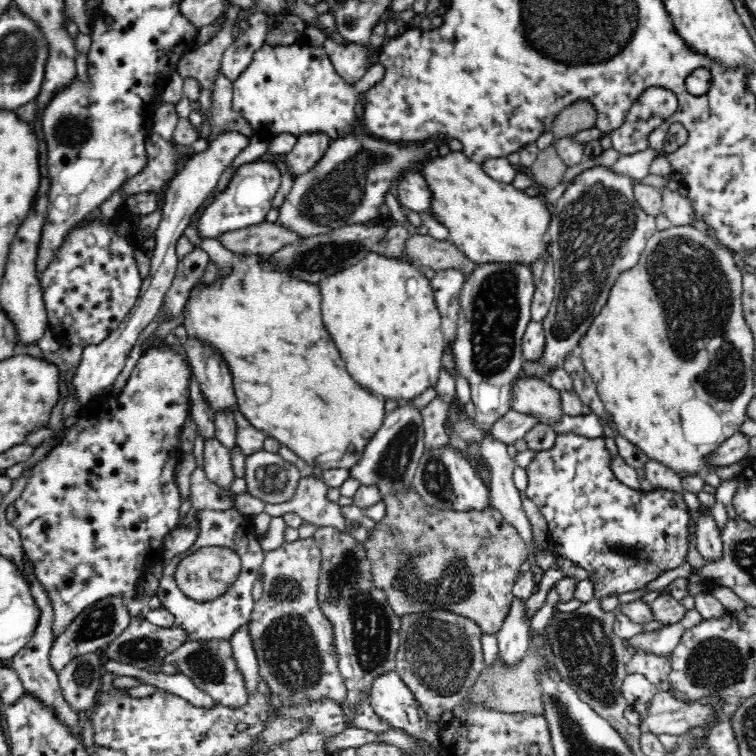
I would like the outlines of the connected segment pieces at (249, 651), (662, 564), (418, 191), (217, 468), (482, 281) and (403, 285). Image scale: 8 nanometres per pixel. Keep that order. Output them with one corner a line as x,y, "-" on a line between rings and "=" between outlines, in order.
244,625
233,632
231,648
233,658
238,663
238,669
244,676
246,689
250,696
250,694
258,692
260,674
257,655
255,654
254,644
248,628
248,625
=
566,432
557,434
555,446
548,451
537,452
530,464
525,468
528,477
528,484
525,489
525,494
530,500
533,500
538,506
540,512
546,519
548,532
551,540
551,548
557,555
561,555
568,560
578,564
587,570
590,574
590,581
594,585
594,597
598,599
606,598
610,595
619,595
623,592
632,592
632,590
638,590
645,588
644,586
652,580
656,580
664,570
676,568
681,562
687,558
688,554
688,533
690,527
693,526
691,520
691,513
689,512
688,505
685,503
683,496
668,490
666,488
658,489
654,488
650,491
642,489
632,489
626,484
616,479
614,472
610,469
612,462
612,456
606,448
605,436
601,438
585,438
584,436
578,436
578,433
=
410,169
395,184
394,193
401,206
424,214
432,206
432,192
417,169
=
214,436
212,440
205,440
203,457
203,470
207,478
228,489
236,477
229,450
=
484,263
478,265
466,275
459,297
459,316
457,333
453,344
455,364
468,380
471,400
475,405
476,426
488,432
498,418
502,418
510,409
511,384
516,380
523,366
523,336
531,317
531,303
535,294
532,269
524,263
=
369,252
356,264
321,278
317,284
322,295
321,312
326,330
336,342
352,378
384,399
399,403
411,401
430,386
436,386
443,367
441,315
432,290
431,280
414,262

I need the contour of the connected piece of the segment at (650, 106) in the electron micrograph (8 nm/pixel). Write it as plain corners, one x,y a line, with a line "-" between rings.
647,88
634,100
624,122
610,132
612,147
622,155
631,155
649,146
648,135
662,122
673,117
678,97
667,88

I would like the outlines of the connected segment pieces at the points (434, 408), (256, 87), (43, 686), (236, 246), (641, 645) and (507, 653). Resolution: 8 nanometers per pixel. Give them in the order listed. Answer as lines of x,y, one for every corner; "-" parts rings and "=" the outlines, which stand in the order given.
435,397
422,411
422,419
424,419
424,443
426,450
436,450
436,448
444,448
450,446
449,437
444,429
446,416
448,416
448,408
450,404
=
304,41
292,45
262,45
252,56
252,62
240,76
233,80
233,109
239,112
252,126
256,135
274,137
282,132
302,136
306,132
325,132
334,141
360,128
360,117
356,115
356,102
362,92
370,90
384,76
385,68
374,61
364,76
353,85
336,72
324,47
314,47
=
26,551
23,552
23,576
30,585
30,590
34,599
34,602
40,609
40,618
36,625
32,639
25,648
20,650
14,658
12,658
12,669
17,671
19,678
22,680
23,688
26,692
30,692
33,696
43,702
45,706
51,708
51,710
57,715
57,720
63,722
69,727
70,733
77,738
80,735
79,726
82,724
83,716
74,711
66,702
62,696
62,692
59,686
57,673
52,669
50,663
51,646
54,643
55,635
53,634
52,624
54,622
54,607
52,606
52,599
48,595
48,591
44,589
44,585
38,581
36,577
36,569
34,565
30,563
30,558
26,557
=
262,222
242,230
224,232
217,238
222,246
229,251
243,254
269,256
273,252
288,246
298,244
303,238
294,231
280,227
278,222
=
696,609
687,610
686,614
674,624
636,634
630,641
625,642
625,648
636,646
640,654
670,657
684,636
684,630
690,630
690,627
698,624
702,619
702,615
=
513,598
509,611
500,630
495,634
498,638
499,659
507,666
516,666
524,658
529,648
530,624
526,612
526,600

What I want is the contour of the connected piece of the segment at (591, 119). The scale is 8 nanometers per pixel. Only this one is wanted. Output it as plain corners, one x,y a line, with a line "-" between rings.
578,99
576,102
569,104
556,115
554,122
552,122
550,128
554,136
552,144
556,139
570,137
576,132
594,128
598,115
594,104
586,99

